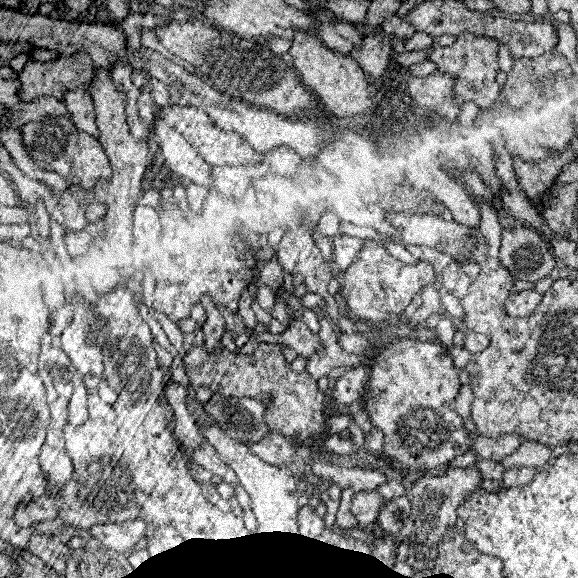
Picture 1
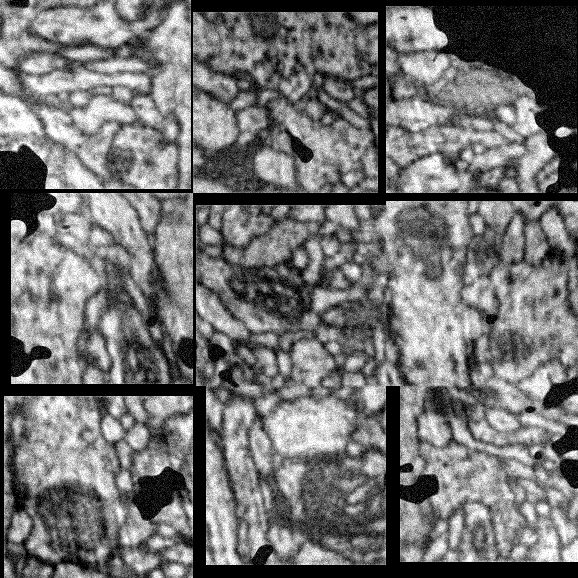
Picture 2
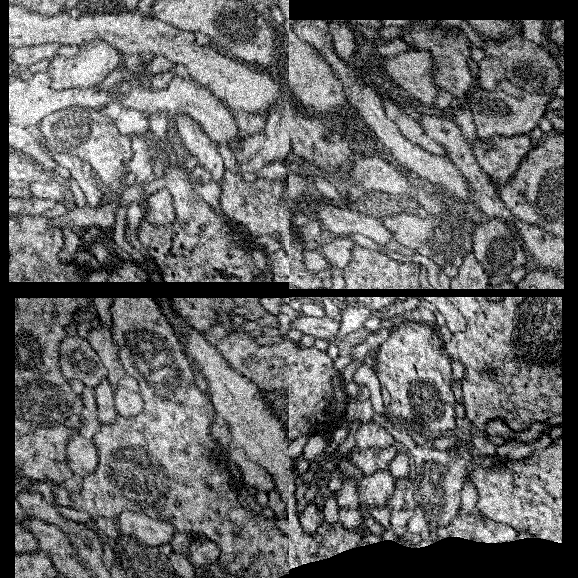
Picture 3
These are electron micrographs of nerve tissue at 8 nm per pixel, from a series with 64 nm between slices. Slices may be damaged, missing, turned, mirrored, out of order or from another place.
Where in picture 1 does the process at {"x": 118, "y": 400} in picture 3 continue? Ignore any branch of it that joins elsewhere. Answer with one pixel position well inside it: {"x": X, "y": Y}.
{"x": 99, "y": 411}

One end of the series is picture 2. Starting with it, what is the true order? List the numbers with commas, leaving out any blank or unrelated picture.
2, 1, 3

